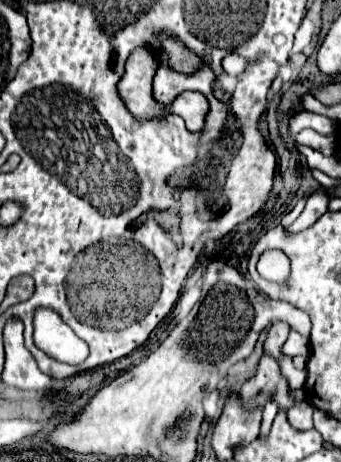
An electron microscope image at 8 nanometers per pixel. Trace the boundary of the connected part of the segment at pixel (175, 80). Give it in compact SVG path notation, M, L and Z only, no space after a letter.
M165 62L157 66L157 74L153 76L153 92L157 98L161 98L163 104L169 104L175 96L179 96L183 90L193 90L193 76L181 76L177 72L169 72Z

